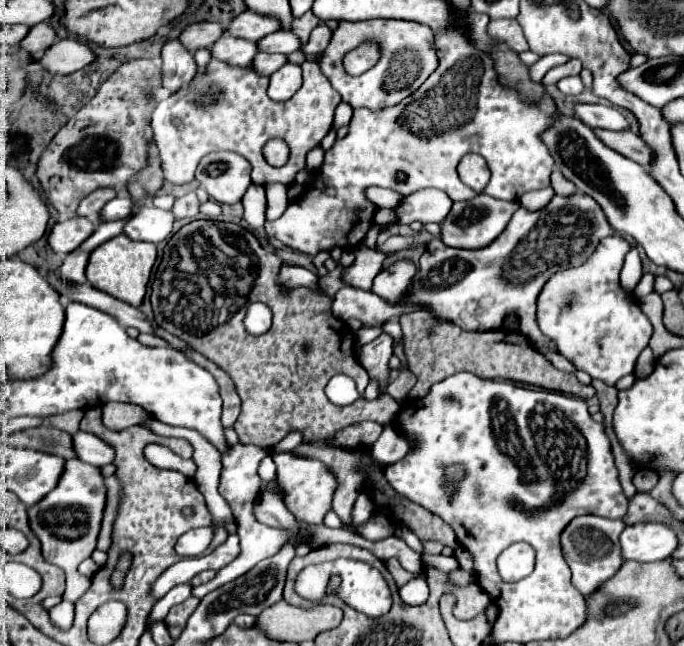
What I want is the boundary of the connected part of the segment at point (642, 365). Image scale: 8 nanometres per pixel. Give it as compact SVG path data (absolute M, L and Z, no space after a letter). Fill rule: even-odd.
M645 349L635 365L634 375L637 378L645 378L647 375L651 375L651 371L654 370L656 359L653 357L651 349Z

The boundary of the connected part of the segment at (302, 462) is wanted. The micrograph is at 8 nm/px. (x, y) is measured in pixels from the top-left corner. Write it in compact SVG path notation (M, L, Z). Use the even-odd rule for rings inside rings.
M273 451L271 453L275 465L277 465L277 483L279 489L285 495L285 505L287 509L305 523L319 525L323 523L325 515L331 511L331 499L337 489L337 477L331 473L331 469L319 461L319 459L309 459L309 457L299 457L291 451Z

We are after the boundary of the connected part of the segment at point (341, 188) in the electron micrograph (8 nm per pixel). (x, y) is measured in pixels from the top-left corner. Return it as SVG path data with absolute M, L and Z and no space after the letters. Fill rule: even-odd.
M449 27L447 31L435 33L435 47L439 55L439 67L417 89L417 93L389 109L355 109L347 137L337 139L333 147L325 151L325 161L319 171L313 173L313 181L305 187L303 195L289 201L285 213L279 219L265 221L265 231L269 237L275 237L287 247L307 255L317 255L319 251L331 251L335 247L355 249L365 239L371 225L375 225L371 223L375 213L373 203L365 197L365 189L373 185L399 191L401 195L411 195L425 187L437 187L453 201L467 201L477 193L463 185L457 177L457 163L465 153L479 153L485 157L491 169L491 181L483 189L485 195L503 201L517 201L527 191L549 187L553 157L541 143L539 135L551 125L551 111L543 105L527 105L519 99L517 91L501 87L497 83L493 61L467 41L467 33L461 27ZM397 173L405 175L403 183L397 183Z

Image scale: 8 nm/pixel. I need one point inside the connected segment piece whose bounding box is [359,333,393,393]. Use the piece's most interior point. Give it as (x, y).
(375, 357)

